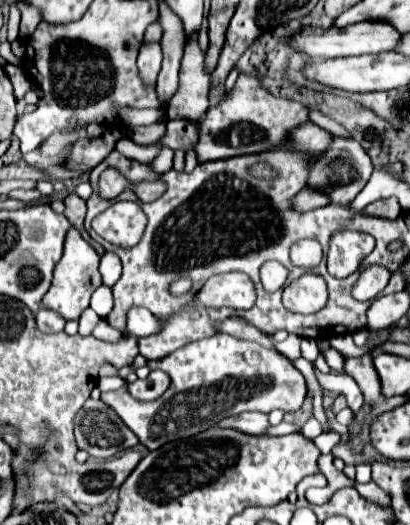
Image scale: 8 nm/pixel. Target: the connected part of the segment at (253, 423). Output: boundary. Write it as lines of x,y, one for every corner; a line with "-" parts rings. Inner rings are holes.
244,412
240,416
230,416
228,420
222,420
218,426
236,428
240,432
250,432
250,434
264,434
270,428
270,422
268,422
268,414

